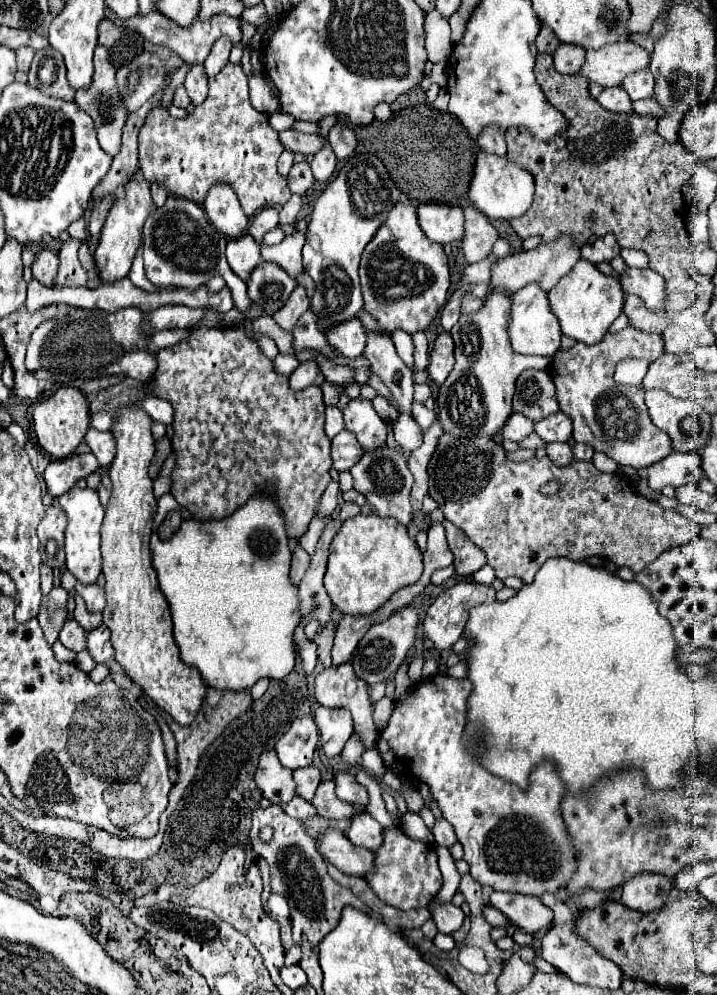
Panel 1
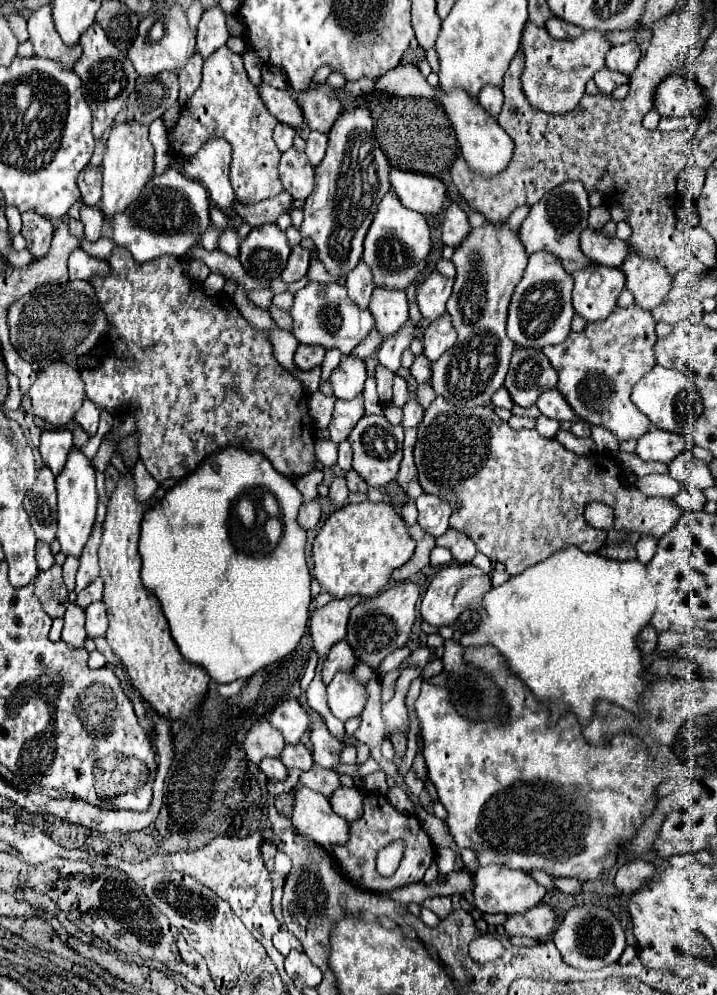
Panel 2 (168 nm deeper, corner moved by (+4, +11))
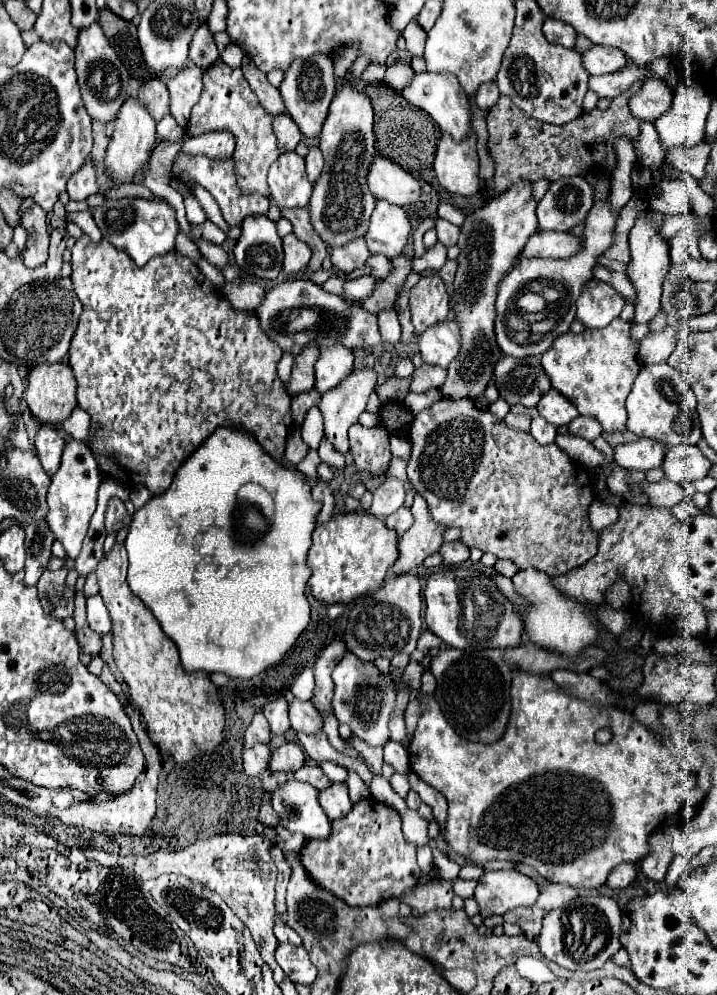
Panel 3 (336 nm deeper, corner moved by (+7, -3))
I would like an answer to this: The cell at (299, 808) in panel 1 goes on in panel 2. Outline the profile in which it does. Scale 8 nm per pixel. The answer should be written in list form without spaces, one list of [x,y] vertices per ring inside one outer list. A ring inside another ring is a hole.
[[[263,758],[261,762],[259,762],[259,768],[265,772],[265,776],[269,778],[269,780],[273,780],[273,782],[279,782],[279,780],[283,780],[285,776],[287,776],[287,768],[277,760],[277,758]]]

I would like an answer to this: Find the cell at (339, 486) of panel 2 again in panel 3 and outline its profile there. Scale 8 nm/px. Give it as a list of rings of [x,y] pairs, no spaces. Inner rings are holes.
[[[324,438],[322,442],[320,442],[320,448],[318,448],[318,454],[320,454],[320,458],[322,458],[322,462],[326,462],[336,474],[340,474],[342,470],[344,470],[344,456]]]

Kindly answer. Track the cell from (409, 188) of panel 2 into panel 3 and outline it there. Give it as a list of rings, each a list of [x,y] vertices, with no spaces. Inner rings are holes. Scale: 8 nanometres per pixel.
[[[378,154],[368,174],[368,186],[376,198],[384,198],[402,208],[420,202],[422,196],[422,184],[412,174]]]

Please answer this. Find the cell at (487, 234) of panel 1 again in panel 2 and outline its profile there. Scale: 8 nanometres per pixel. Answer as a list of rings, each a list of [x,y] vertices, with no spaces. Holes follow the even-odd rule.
[[[451,202],[443,210],[443,226],[441,226],[443,242],[449,246],[455,246],[463,240],[463,236],[467,236],[469,230],[471,230],[471,226],[467,222],[467,214],[455,202]]]

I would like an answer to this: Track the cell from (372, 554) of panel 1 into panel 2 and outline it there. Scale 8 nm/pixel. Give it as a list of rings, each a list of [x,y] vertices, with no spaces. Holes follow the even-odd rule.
[[[387,502],[347,504],[329,514],[313,540],[313,574],[325,592],[333,598],[377,596],[391,578],[391,572],[403,566],[415,550],[403,518]]]

